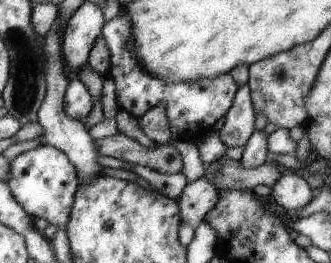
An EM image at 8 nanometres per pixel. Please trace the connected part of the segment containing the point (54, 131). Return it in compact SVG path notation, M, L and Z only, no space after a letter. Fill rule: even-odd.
M59 17L55 20L52 30L45 36L45 46L43 50L47 54L47 85L49 90L46 94L46 100L42 104L41 110L38 112L38 122L43 127L43 136L45 136L44 145L50 145L54 148L59 148L62 152L67 154L67 157L78 166L78 174L80 184L89 182L91 178L102 174L103 166L99 164L99 152L97 146L93 146L93 138L89 135L87 128L85 128L84 120L75 120L71 116L67 116L64 106L64 97L69 80L63 72L63 62L61 62L61 28L59 28Z

